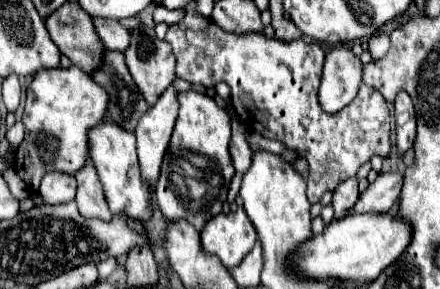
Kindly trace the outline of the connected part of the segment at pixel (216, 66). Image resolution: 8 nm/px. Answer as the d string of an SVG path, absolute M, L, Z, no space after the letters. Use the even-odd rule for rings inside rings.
M176 22L168 28L168 42L178 62L178 78L204 88L214 88L218 82L228 84L240 122L264 138L284 142L308 160L308 200L312 204L320 202L324 192L332 192L344 178L356 176L358 168L374 154L388 156L390 112L380 92L362 84L352 104L338 114L326 114L320 108L318 86L324 50L318 44L280 42L262 32L228 34L214 22L206 26L206 34L186 32L186 26Z

